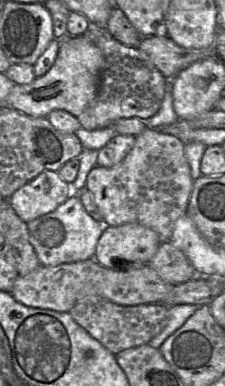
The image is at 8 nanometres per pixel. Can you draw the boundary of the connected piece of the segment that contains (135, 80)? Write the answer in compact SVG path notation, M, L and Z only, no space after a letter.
M89 22L89 28L87 32L84 34L91 42L93 42L103 53L104 56L104 67L102 68L100 75L99 75L99 84L98 84L98 90L97 95L95 99L91 102L91 104L77 117L78 121L80 122L82 128L86 130L96 130L96 129L103 129L110 127L113 122L115 122L118 119L121 118L139 118L142 120L146 120L152 116L154 116L160 109L160 106L162 104L162 101L165 96L165 92L167 90L167 79L165 76L153 65L153 63L150 61L149 57L140 51L138 48L135 47L129 47L127 45L124 45L114 39L114 37L110 34L110 32L106 29L106 27L98 26L98 25L92 25Z

